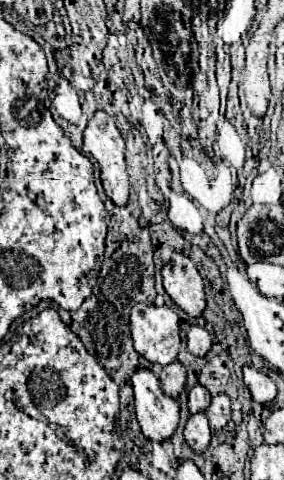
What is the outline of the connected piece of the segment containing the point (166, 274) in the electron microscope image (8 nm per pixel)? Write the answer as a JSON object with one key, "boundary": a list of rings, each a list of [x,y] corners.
{"boundary":[[[174,253],[170,263],[162,269],[164,289],[170,299],[190,317],[200,317],[206,307],[204,281],[194,261],[182,253]]]}

